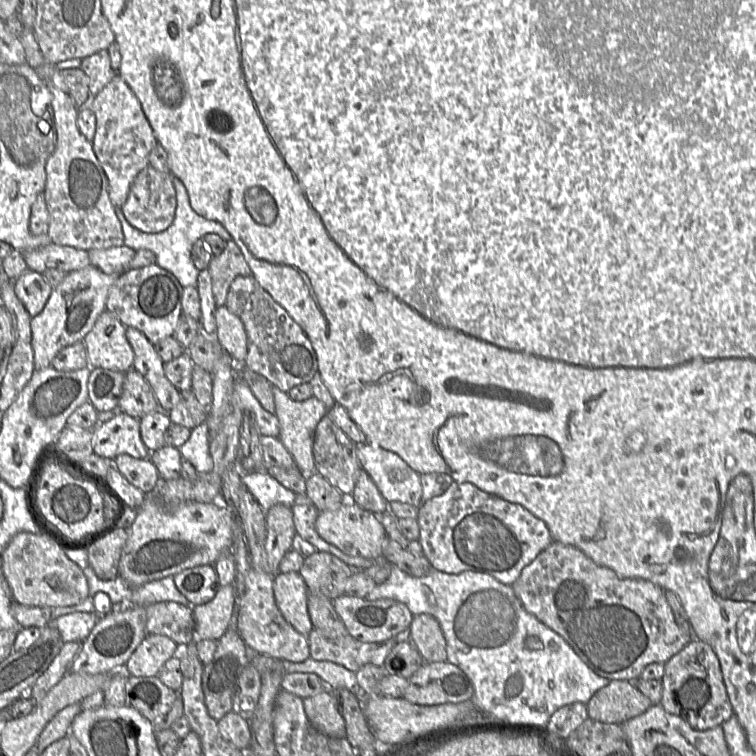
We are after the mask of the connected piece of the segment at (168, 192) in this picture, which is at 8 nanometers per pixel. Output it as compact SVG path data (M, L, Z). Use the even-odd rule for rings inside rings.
M150 165L138 173L122 206L123 215L132 227L145 233L159 233L172 224L177 205L172 176L171 173L159 172Z

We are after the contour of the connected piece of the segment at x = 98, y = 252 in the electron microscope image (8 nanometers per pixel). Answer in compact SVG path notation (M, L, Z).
M125 245L87 251L91 265L108 275L120 275L130 269L135 251Z

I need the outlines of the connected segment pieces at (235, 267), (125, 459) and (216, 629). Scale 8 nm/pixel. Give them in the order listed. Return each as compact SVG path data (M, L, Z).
M233 239L226 242L221 254L212 257L208 270L217 307L226 306L229 287L235 278L252 275L248 263Z
M121 454L113 460L113 465L143 493L151 492L160 480L157 468L149 458L136 459L128 454Z
M233 583L219 587L211 601L192 606L196 639L218 641L230 628L234 603L236 603L236 589Z

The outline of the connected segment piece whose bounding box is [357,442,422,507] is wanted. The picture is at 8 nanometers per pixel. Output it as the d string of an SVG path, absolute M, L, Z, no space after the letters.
M366 442L357 447L357 457L388 503L422 504L420 475L397 454Z

